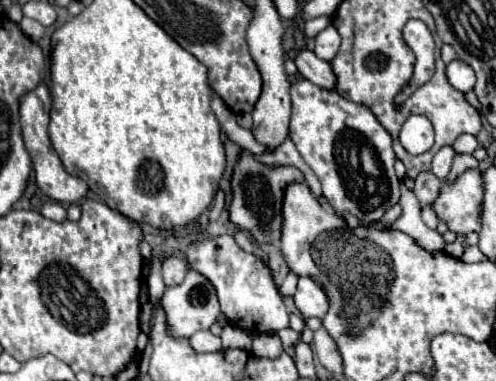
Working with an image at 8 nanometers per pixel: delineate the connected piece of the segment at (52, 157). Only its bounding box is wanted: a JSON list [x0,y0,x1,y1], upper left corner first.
[20,83,88,203]

